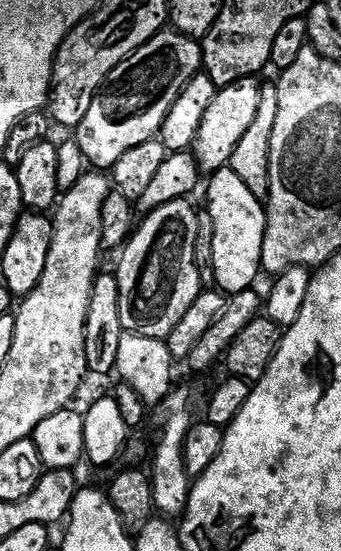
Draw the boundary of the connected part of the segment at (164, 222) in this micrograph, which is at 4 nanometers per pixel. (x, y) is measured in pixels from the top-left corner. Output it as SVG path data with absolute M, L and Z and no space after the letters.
M175 199L158 209L147 212L143 216L144 220L141 223L139 220L138 226L131 232L130 238L119 252L120 268L115 268L114 274L118 281L120 316L125 332L167 340L174 325L182 321L186 309L190 309L190 305L194 305L194 301L200 295L202 284L198 265L194 265L194 249L198 241L200 215L190 204L188 199Z

